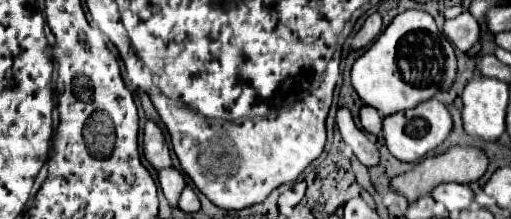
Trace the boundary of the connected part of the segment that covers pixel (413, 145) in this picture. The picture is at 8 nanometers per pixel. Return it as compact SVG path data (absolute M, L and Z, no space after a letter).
M429 98L411 110L385 116L383 118L383 140L387 148L391 150L391 154L399 158L401 162L417 162L429 152L433 152L439 144L443 144L451 128L453 128L453 120L451 120L447 106L435 98Z

